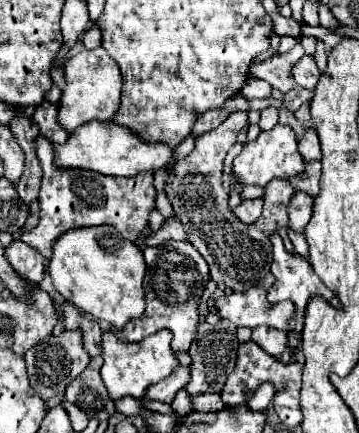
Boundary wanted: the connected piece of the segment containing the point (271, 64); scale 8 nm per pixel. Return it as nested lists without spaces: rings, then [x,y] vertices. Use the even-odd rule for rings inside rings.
[[[294,45],[288,53],[279,53],[268,59],[254,59],[254,63],[250,63],[250,77],[254,79],[264,79],[268,81],[272,87],[280,89],[282,93],[288,93],[294,87],[294,77],[292,77],[292,67],[298,59],[304,57],[304,49],[302,45]]]

